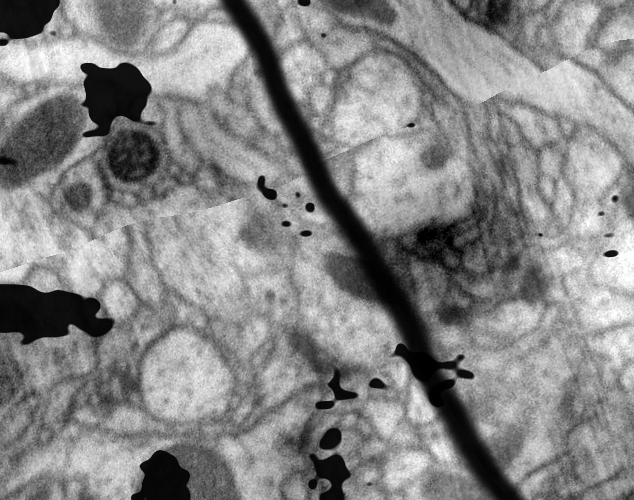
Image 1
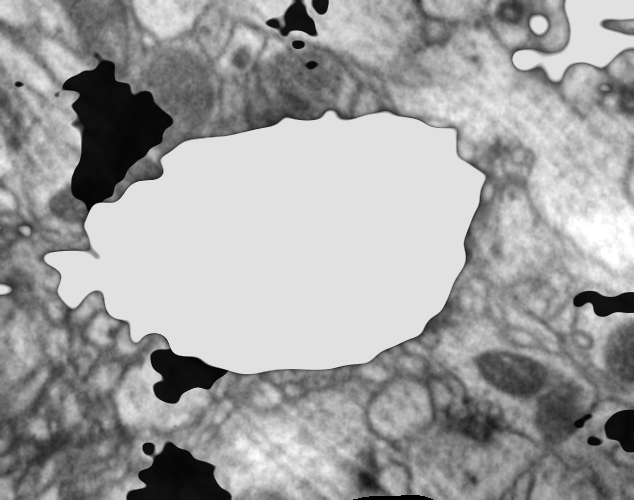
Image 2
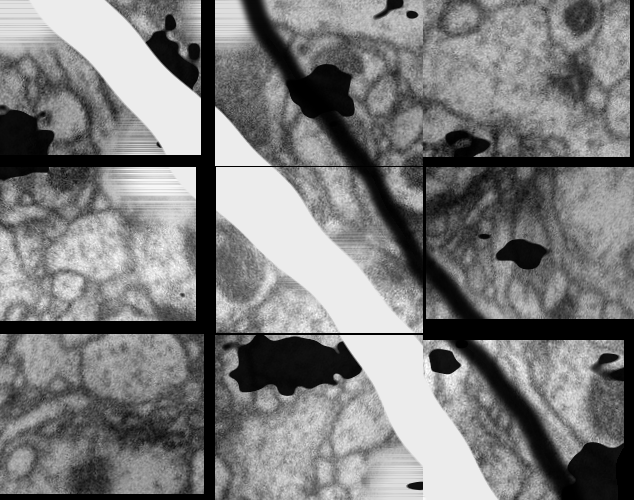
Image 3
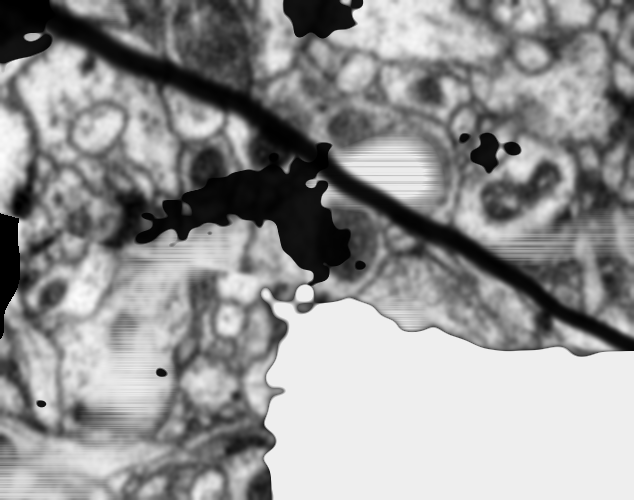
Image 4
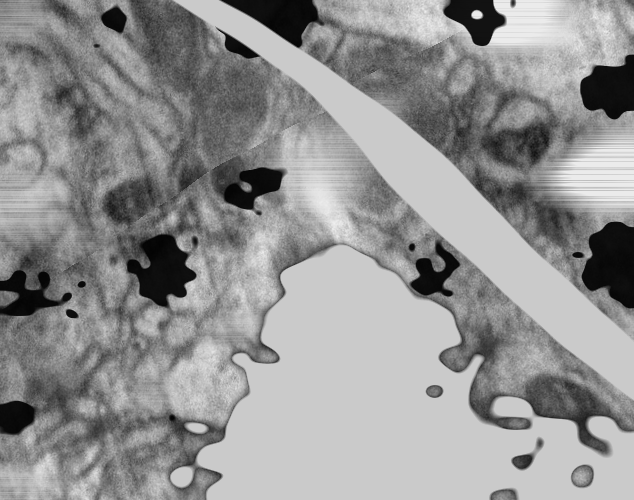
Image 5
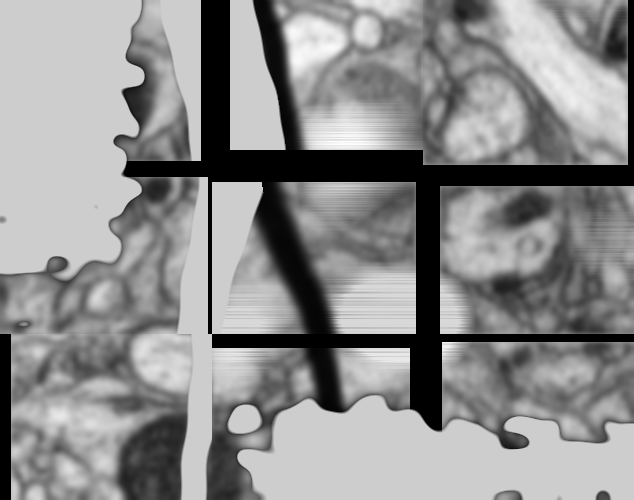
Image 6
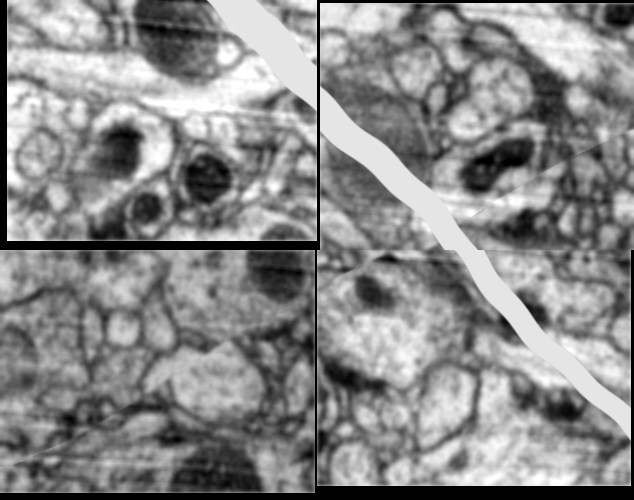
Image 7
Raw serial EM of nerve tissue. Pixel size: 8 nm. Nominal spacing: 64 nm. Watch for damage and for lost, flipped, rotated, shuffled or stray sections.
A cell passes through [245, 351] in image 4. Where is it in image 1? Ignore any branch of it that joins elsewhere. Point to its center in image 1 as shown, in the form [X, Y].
[144, 281]

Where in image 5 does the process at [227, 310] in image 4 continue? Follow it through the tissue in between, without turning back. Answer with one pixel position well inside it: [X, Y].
[150, 322]

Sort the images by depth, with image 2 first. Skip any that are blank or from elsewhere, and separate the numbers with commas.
2, 5, 3, 4, 7, 6, 1

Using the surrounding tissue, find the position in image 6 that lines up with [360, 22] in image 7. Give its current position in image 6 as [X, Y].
[397, 9]

